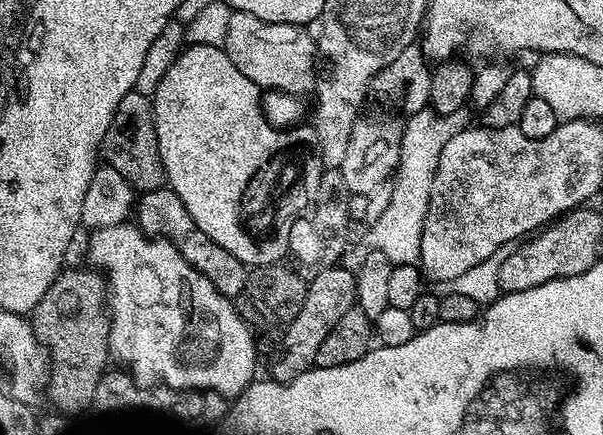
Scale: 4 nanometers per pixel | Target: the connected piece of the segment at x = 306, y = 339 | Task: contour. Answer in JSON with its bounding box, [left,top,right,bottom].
[269,266,357,380]

